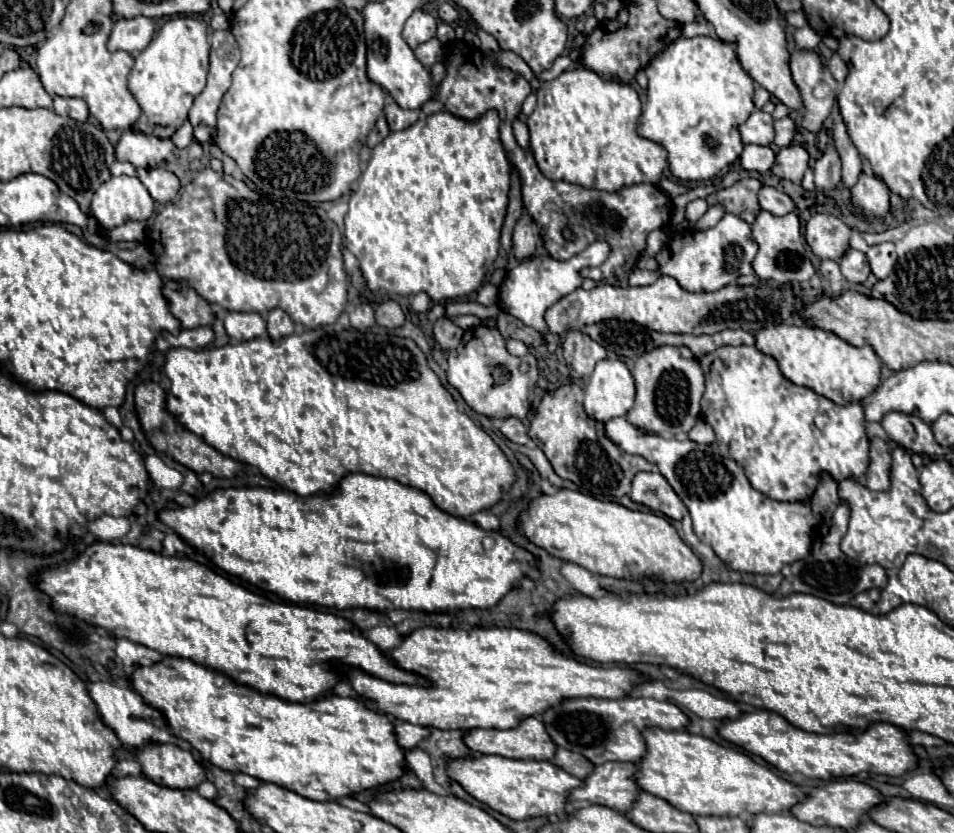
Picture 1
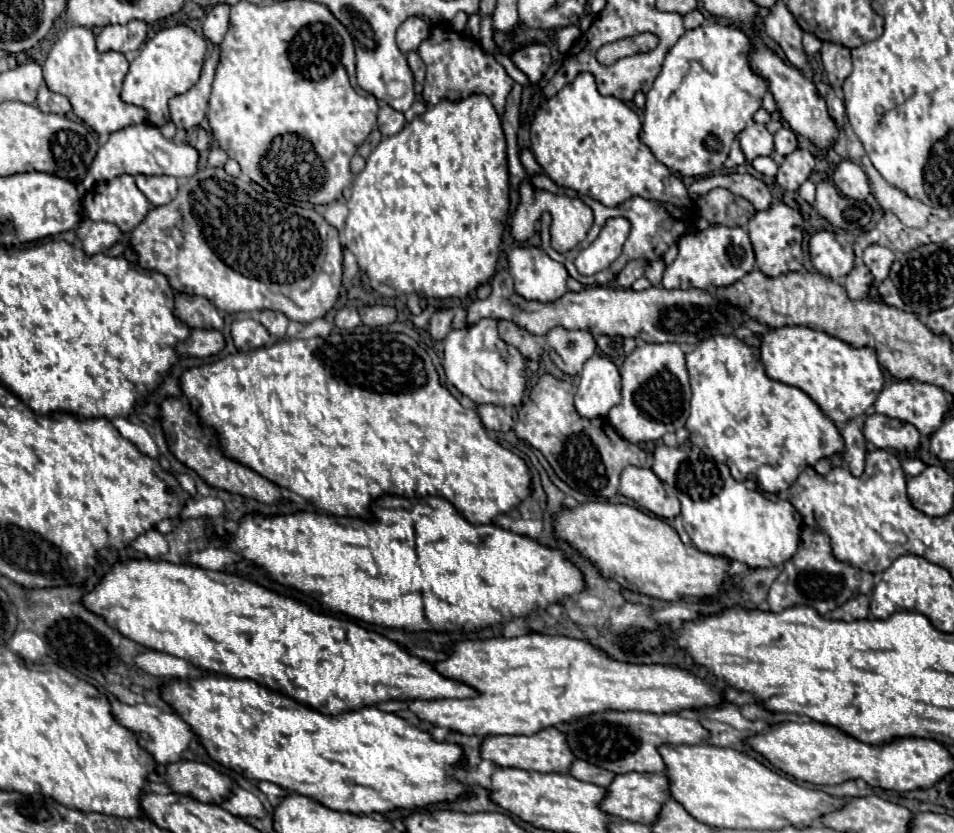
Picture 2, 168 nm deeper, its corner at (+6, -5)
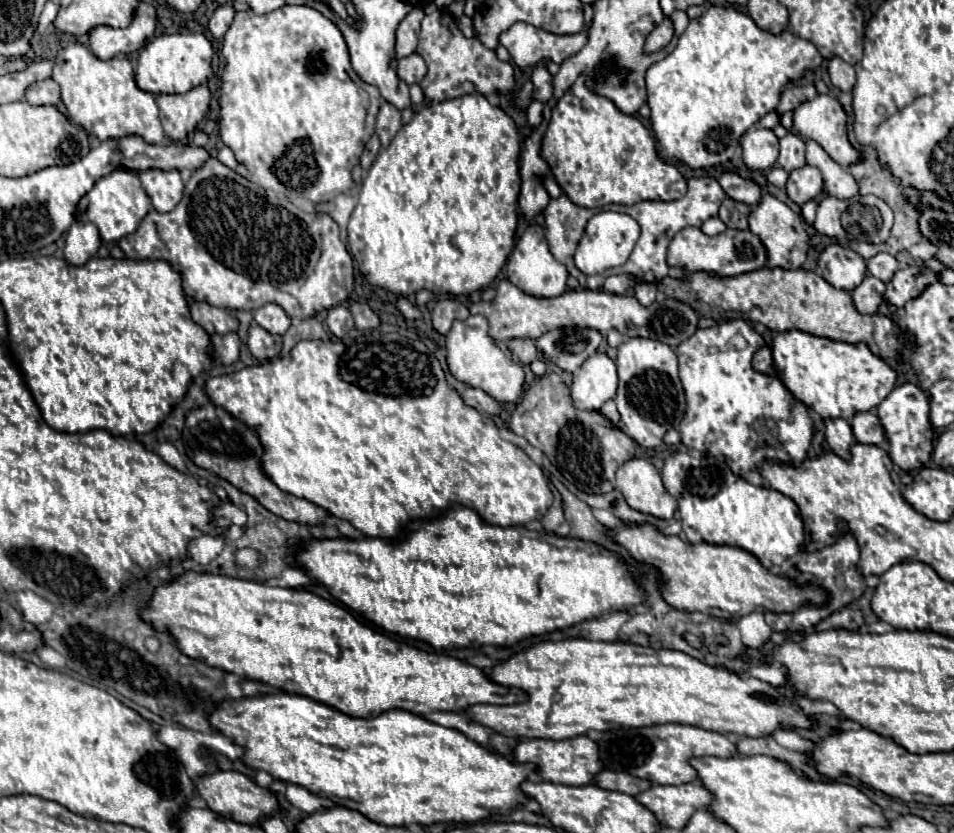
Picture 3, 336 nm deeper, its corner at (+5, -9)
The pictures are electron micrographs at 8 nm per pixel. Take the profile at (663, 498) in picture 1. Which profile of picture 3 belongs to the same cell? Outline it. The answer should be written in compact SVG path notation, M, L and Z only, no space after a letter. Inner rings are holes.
M635 457L617 469L615 489L619 489L629 507L659 519L673 519L677 499L667 493L661 473L647 459Z

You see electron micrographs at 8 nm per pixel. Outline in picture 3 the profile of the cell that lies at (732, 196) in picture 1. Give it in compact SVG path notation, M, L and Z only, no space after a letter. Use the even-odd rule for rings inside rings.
M725 199L721 203L721 209L719 209L719 219L731 227L731 229L747 229L747 217L751 213L751 207L745 205L745 203L739 203L739 201L733 201L733 199Z

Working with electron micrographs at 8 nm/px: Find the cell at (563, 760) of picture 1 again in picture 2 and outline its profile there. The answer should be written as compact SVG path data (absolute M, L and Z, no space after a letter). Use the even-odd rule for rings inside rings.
M576 759L576 761L572 763L572 767L570 767L568 773L570 773L572 777L580 779L580 781L588 781L588 783L594 783L594 785L600 785L600 787L610 785L610 781L612 781L612 777L614 777L610 771L600 769L600 767L596 767L596 765L590 765L590 763L582 761L582 759Z

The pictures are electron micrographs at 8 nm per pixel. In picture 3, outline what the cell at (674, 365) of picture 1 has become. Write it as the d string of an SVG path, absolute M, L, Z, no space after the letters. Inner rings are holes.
M633 337L617 347L619 389L615 395L621 423L617 425L625 435L643 447L657 447L669 429L677 429L685 415L685 393L677 375L677 355L661 341Z

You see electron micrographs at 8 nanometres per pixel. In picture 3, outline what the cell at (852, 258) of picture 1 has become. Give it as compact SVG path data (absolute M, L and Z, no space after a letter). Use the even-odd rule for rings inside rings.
M871 273L863 279L863 283L853 289L851 293L853 303L859 313L877 313L881 301L883 301L883 287L879 287L879 279L875 279Z

